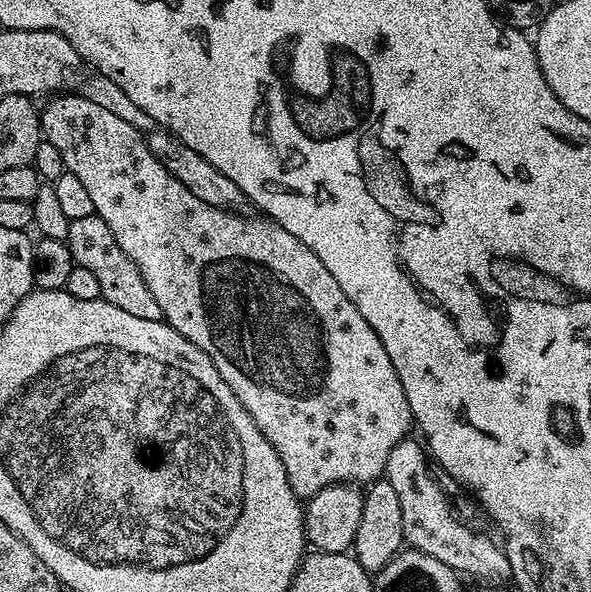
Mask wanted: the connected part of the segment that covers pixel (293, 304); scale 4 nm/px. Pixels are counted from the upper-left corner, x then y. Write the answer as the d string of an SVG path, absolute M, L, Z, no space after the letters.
M59 94L56 100L42 105L39 126L42 139L53 142L53 146L61 150L61 158L65 158L67 171L77 174L78 180L86 187L95 207L95 215L103 219L105 226L109 226L113 238L117 238L117 246L121 246L121 250L125 250L125 254L133 258L133 266L141 270L141 278L145 278L149 294L153 294L153 298L157 298L157 306L161 306L163 320L173 326L173 330L177 330L181 338L189 338L193 346L209 354L213 366L217 366L217 374L225 378L229 390L233 390L233 394L241 402L243 409L251 415L261 434L277 450L281 464L285 466L291 489L301 498L310 498L317 494L317 490L325 490L325 486L348 482L366 486L372 480L380 479L389 462L389 450L393 450L397 442L408 439L410 432L407 431L412 431L409 398L405 398L405 386L401 386L401 378L397 378L397 370L393 370L393 362L389 354L385 354L385 346L381 346L381 338L377 338L373 326L369 326L369 322L361 318L361 310L357 310L357 306L353 306L353 302L345 298L345 290L337 286L333 274L329 274L325 267L325 262L321 262L321 258L317 258L317 254L313 254L313 250L309 250L305 242L289 234L289 230L285 230L270 218L259 214L239 216L243 214L209 206L209 202L201 202L197 194L190 192L185 185L177 182L177 178L173 178L173 174L169 174L169 170L165 170L163 163L147 145L144 133L139 133L142 131L136 125L125 122L125 118L117 118L117 114L97 106L97 102L89 102L89 98L82 94Z

